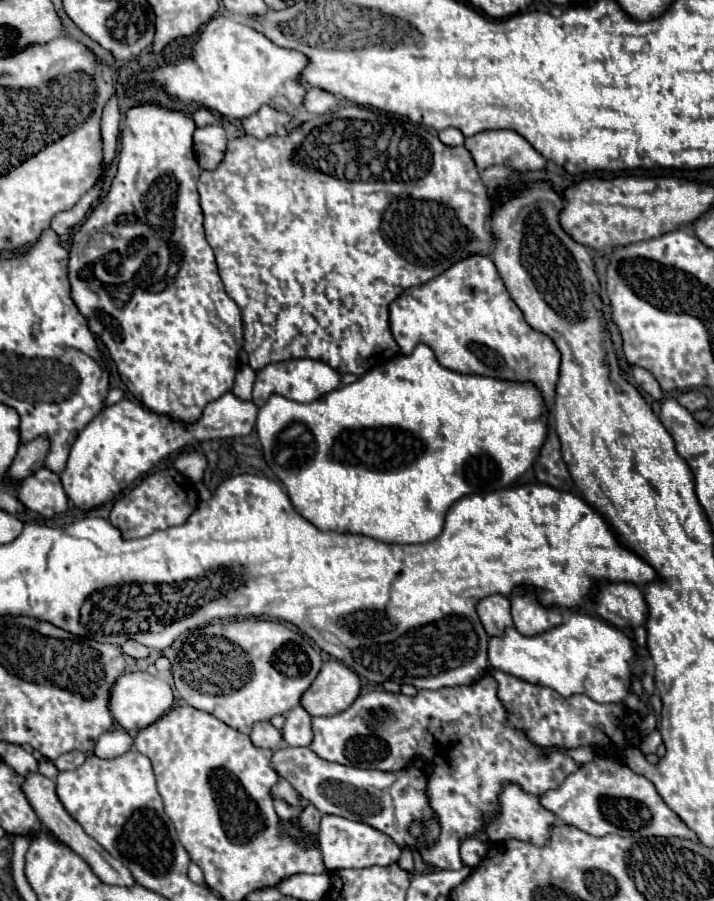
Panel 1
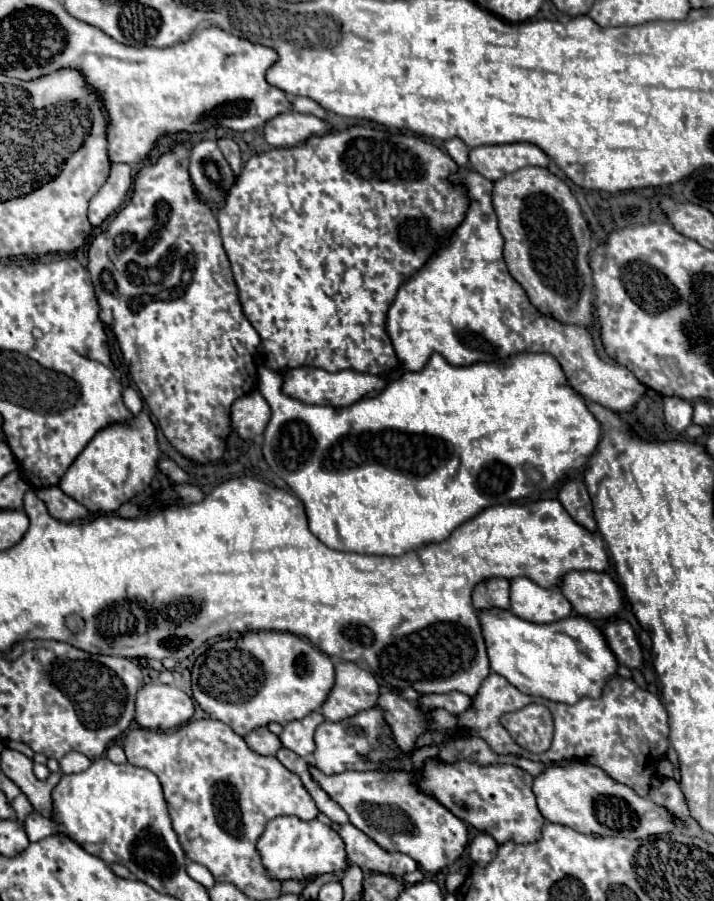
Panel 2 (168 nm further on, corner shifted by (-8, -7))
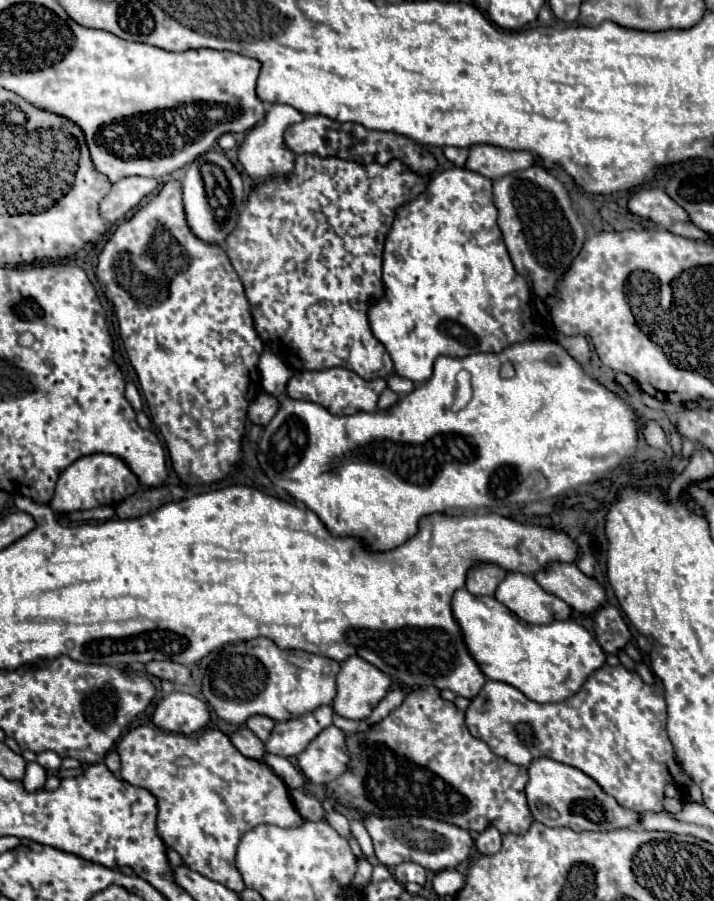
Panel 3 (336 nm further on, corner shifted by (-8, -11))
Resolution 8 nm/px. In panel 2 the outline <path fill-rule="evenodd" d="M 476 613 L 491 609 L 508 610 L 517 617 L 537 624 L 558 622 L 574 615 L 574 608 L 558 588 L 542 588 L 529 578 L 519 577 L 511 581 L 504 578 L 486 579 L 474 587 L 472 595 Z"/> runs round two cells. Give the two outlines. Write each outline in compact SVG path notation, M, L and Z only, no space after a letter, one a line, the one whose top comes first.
M524 577L510 581L510 601L510 611L527 622L546 624L575 614L558 588L542 588Z
M495 578L478 583L474 587L472 601L476 613L491 609L510 611L510 581Z

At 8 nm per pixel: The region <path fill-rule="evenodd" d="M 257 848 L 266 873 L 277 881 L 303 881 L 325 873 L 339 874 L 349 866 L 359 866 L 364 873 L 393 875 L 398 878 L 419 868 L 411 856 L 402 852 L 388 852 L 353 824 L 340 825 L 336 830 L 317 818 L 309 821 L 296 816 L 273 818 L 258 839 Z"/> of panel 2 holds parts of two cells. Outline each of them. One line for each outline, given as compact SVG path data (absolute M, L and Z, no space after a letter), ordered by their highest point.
M296 816L273 818L265 827L264 834L258 839L258 853L266 873L277 881L296 879L303 881L308 877L325 873L339 874L347 869L345 843L332 825L324 824L317 818L301 820Z
M353 824L340 825L338 834L345 843L346 865L359 866L364 873L402 877L417 870L418 864L402 852L388 852Z

